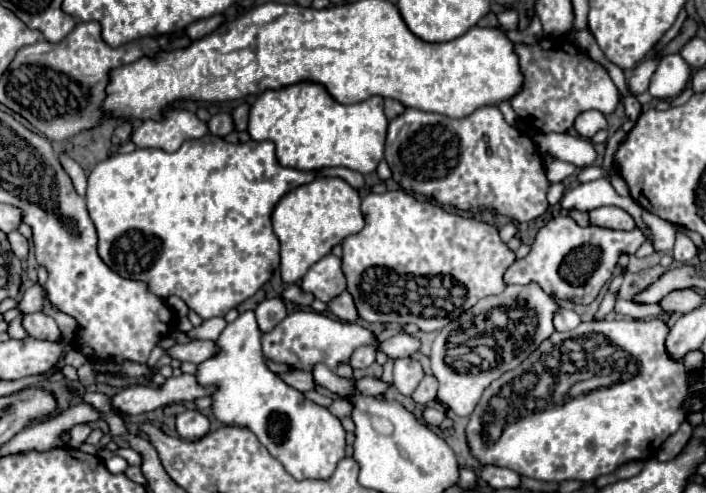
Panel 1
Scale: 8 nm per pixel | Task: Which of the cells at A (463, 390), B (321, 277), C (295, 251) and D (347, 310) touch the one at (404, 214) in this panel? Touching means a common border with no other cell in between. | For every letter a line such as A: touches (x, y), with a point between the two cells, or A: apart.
A: touches (447, 324)
B: touches (345, 274)
C: touches (363, 219)
D: touches (354, 302)

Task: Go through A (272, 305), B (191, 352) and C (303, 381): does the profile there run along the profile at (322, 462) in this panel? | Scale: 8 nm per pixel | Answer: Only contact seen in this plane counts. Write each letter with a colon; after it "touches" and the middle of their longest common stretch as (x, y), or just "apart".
A: touches (256, 322)
B: touches (212, 356)
C: touches (289, 384)

